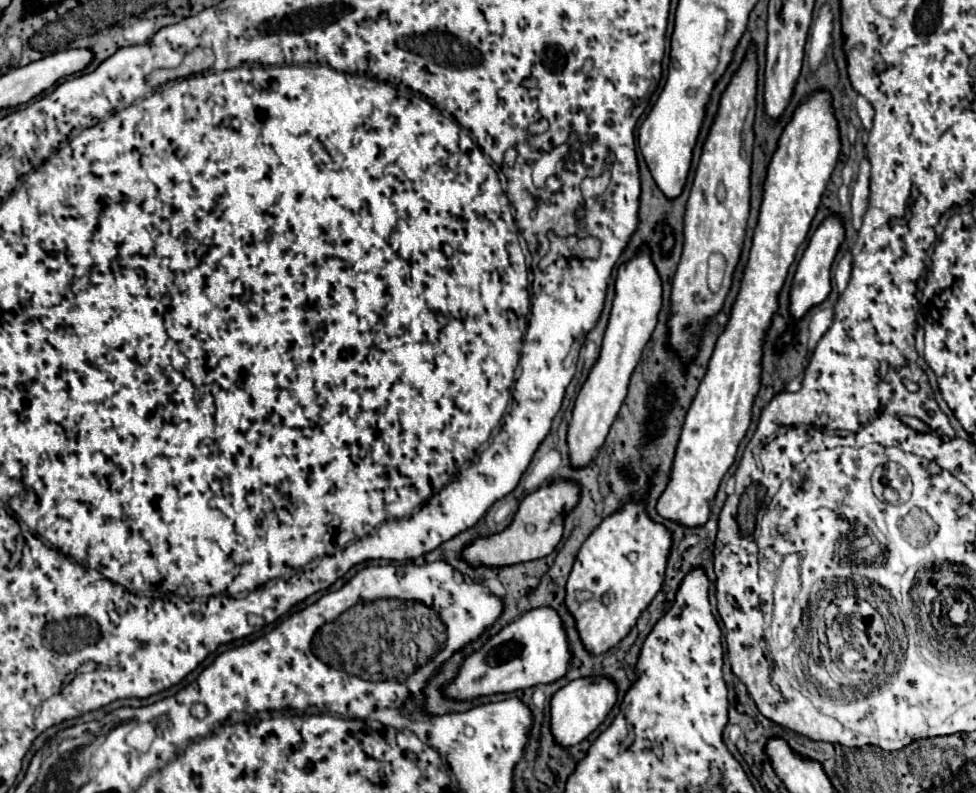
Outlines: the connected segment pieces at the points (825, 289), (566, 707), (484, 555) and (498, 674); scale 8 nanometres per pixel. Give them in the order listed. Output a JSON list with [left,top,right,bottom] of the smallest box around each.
[[790,213,844,319],[550,677,616,747],[462,481,580,567],[440,607,570,701]]

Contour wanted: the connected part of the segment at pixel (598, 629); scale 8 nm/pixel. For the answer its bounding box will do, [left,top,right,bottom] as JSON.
[564,503,670,655]

